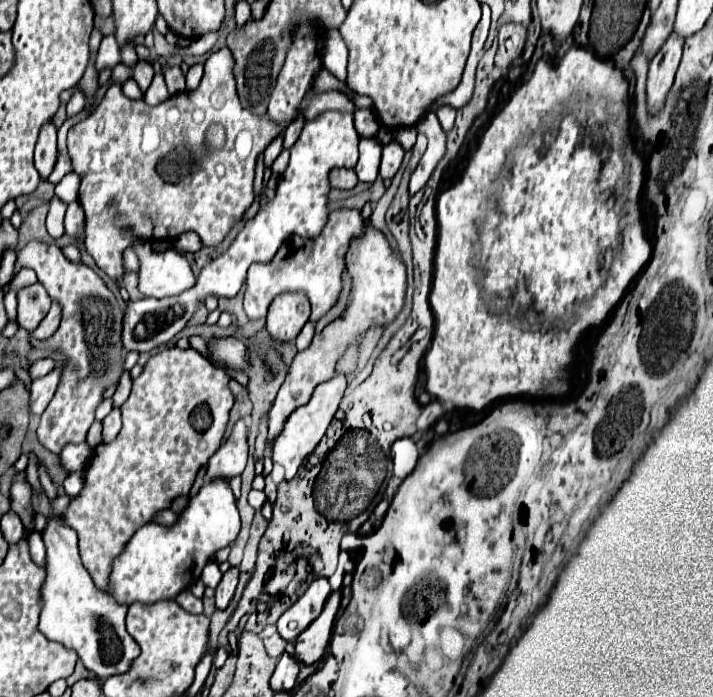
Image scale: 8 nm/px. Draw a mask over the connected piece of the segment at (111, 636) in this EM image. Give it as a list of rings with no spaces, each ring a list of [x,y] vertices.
[[[61,496],[51,500],[51,516],[43,530],[43,542],[47,550],[45,558],[45,582],[41,588],[41,622],[39,630],[45,638],[61,642],[67,648],[73,648],[87,670],[91,670],[99,680],[105,680],[113,674],[129,670],[129,662],[137,658],[139,646],[125,630],[127,606],[113,602],[109,594],[99,590],[91,580],[89,572],[81,564],[77,550],[77,532],[63,522],[63,512],[67,510],[71,498]]]

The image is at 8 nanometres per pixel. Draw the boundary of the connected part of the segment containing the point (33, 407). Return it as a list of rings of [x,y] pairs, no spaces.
[[[55,366],[55,370],[51,370],[47,376],[33,380],[31,388],[29,388],[29,412],[31,414],[41,414],[45,410],[45,406],[49,404],[49,400],[53,398],[53,392],[57,388],[59,382],[59,366]]]

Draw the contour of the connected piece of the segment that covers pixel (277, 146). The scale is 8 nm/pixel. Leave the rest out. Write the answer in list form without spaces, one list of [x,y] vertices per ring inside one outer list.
[[[284,132],[279,134],[267,148],[265,148],[265,166],[271,166],[273,160],[279,156],[279,152],[283,150]]]

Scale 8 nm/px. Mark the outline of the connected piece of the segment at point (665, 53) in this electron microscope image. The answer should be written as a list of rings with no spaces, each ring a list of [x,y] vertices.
[[[671,34],[671,38],[649,62],[647,110],[651,114],[659,114],[665,106],[665,98],[673,86],[673,78],[681,60],[681,46],[683,46],[683,38],[677,38],[675,34]]]

